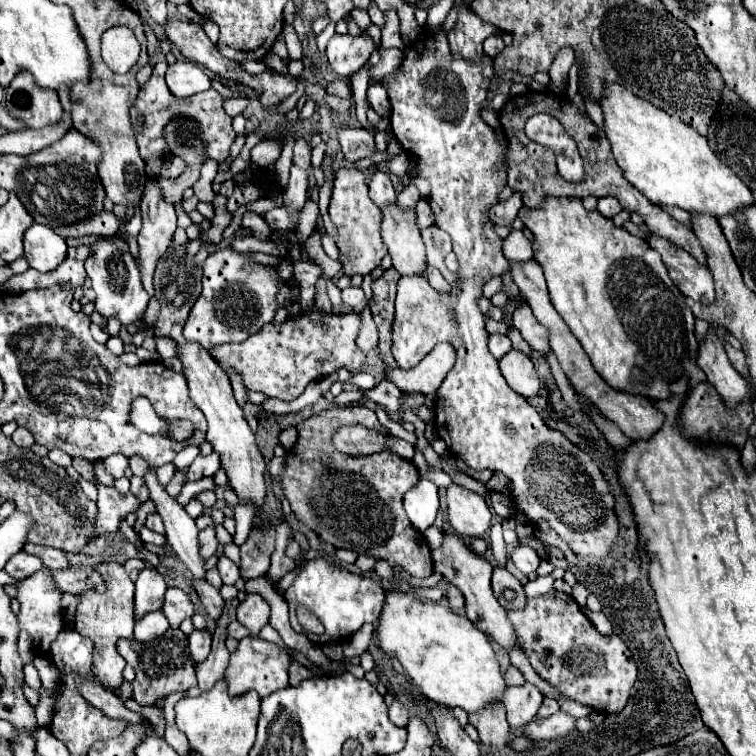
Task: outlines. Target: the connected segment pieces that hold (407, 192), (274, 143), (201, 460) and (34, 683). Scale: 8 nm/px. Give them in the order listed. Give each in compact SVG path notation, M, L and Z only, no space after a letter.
M410 183L410 185L406 185L404 187L404 191L398 195L398 205L400 205L400 209L412 209L416 203L418 203L418 199L420 199L420 193L418 193L418 189Z
M263 140L250 153L250 160L261 167L275 164L280 157L282 144L277 140Z
M212 451L210 455L198 455L188 471L188 481L202 479L206 475L214 475L220 469L220 453Z
M28 663L26 667L24 667L24 681L32 687L32 689L36 689L36 691L40 691L40 677L38 677L38 671L36 671L36 667L32 665L32 663Z

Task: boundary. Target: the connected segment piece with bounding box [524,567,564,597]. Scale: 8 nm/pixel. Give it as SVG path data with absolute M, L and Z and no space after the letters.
M556 567L550 575L544 575L544 577L538 577L538 579L534 579L534 581L528 581L526 585L524 585L524 593L526 593L526 597L538 597L538 595L544 595L544 593L548 593L552 587L554 587L554 583L558 581L558 579L564 579L564 569L562 567Z

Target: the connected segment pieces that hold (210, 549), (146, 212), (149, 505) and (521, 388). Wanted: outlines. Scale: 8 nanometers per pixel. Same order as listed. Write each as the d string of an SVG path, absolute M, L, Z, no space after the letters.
M210 523L206 529L200 531L200 549L202 549L204 559L214 555L218 545L220 543L218 543L218 537L216 537L216 523Z
M150 179L144 191L144 199L140 205L142 211L142 229L138 239L140 245L140 273L142 283L150 295L154 295L152 273L160 259L160 255L170 247L172 235L176 231L176 213L174 205L164 201L158 179Z
M150 499L139 507L137 512L137 520L135 525L133 526L134 531L136 535L138 535L138 537L139 537L139 529L143 524L145 524L146 517L150 513L155 513L155 512L157 512L156 507Z
M512 349L498 363L504 379L516 393L520 393L522 397L534 397L538 393L540 379L536 375L534 363L524 353Z

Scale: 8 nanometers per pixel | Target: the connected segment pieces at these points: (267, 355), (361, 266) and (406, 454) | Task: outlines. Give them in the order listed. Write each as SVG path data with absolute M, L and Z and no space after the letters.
M302 311L296 319L288 319L282 325L276 325L276 323L264 325L258 333L254 333L242 345L220 345L220 347L216 347L216 357L222 357L222 367L236 367L242 373L246 389L262 391L264 395L272 395L272 397L278 397L278 399L284 399L284 401L292 401L304 391L304 387L310 381L314 381L318 377L322 379L322 377L342 369L342 367L346 367L350 371L358 371L364 365L366 355L356 347L358 329L360 329L360 319L358 319L358 315L352 315L352 313L330 315L330 313Z
M340 167L334 179L334 191L330 201L330 219L338 227L338 249L340 249L340 263L346 275L368 275L372 273L384 255L388 255L388 247L382 241L380 235L380 223L382 223L382 211L372 203L368 197L368 183L364 171L356 167Z
M350 425L350 427L340 427L334 437L332 443L336 447L336 451L352 455L352 457L368 457L374 453L382 453L382 451L394 451L396 455L412 461L414 457L414 445L392 437L392 435L382 435L374 429L368 429L364 425Z

